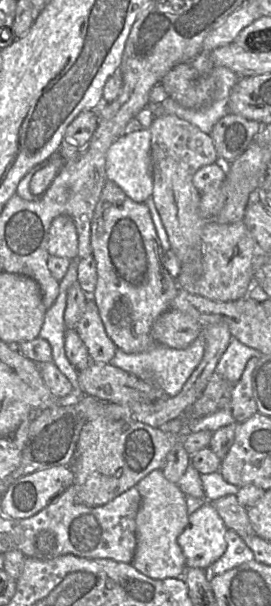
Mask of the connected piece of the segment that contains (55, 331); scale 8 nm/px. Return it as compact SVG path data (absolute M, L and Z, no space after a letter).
M79 259L70 261L64 278L59 283L59 294L53 305L46 311L43 325L39 336L46 340L52 350L52 362L66 376L73 390L85 394L78 382L78 371L71 365L65 355L64 343L66 327L64 325L64 311L67 305L67 292L74 282L77 281L77 264Z

